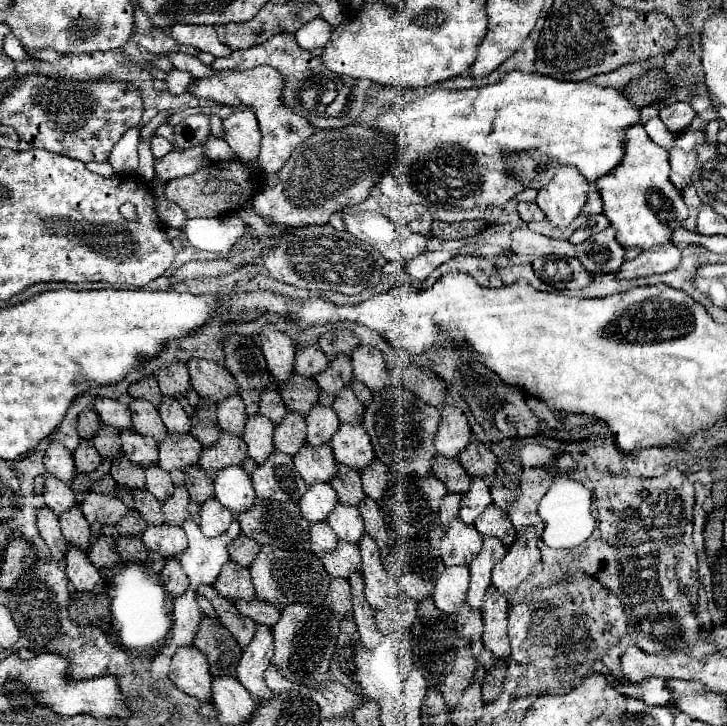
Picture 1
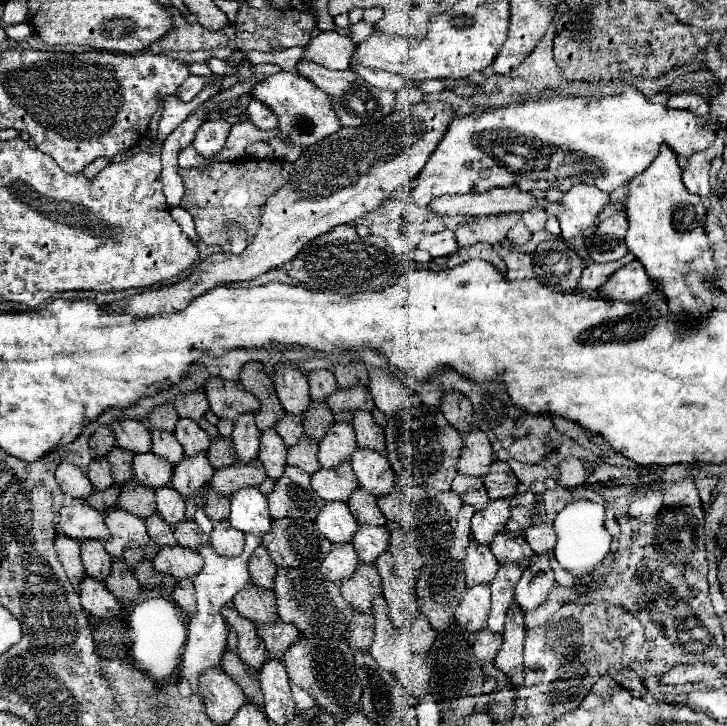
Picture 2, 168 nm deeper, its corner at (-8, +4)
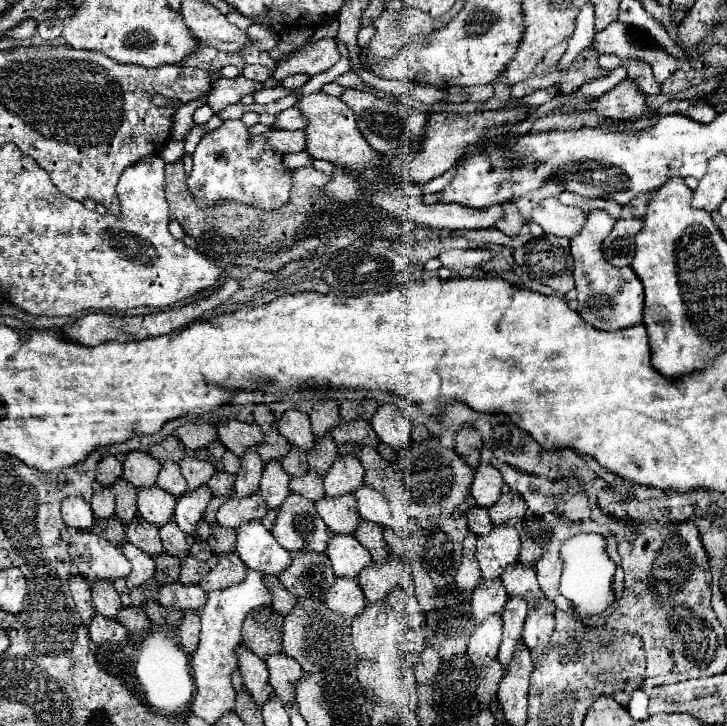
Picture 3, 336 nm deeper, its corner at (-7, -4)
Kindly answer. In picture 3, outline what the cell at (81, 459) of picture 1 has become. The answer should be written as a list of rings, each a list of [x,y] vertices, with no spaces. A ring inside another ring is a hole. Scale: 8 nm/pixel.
[[[96,488],[92,500],[90,500],[90,506],[92,506],[92,512],[96,518],[112,518],[114,516],[114,494],[110,488]]]

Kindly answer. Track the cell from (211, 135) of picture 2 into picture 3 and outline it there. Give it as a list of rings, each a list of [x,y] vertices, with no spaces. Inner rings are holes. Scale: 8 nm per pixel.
[[[226,120],[218,130],[206,134],[192,158],[194,168],[186,182],[200,208],[232,200],[262,210],[276,210],[290,198],[292,178],[286,176],[288,168],[282,166],[284,154],[272,150],[264,136],[252,136],[242,120]]]

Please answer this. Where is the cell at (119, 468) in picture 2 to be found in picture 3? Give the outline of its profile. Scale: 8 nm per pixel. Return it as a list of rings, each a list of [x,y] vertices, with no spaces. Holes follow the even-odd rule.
[[[120,478],[114,486],[112,492],[116,496],[116,518],[124,524],[128,524],[136,516],[136,490],[130,482]]]

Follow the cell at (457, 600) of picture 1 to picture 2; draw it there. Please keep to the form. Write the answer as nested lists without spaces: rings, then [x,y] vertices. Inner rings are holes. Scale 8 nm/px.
[[[477,584],[467,586],[461,592],[461,600],[455,608],[455,620],[469,632],[477,632],[487,626],[487,614],[489,614],[489,586]]]

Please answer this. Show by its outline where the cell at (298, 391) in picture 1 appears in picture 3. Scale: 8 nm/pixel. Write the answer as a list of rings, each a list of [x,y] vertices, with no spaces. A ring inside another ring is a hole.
[[[316,438],[312,450],[308,452],[308,466],[318,476],[326,476],[336,458],[338,458],[336,444],[330,438]]]

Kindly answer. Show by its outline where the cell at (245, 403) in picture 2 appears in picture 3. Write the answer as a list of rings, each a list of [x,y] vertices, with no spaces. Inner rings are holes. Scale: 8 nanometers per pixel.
[[[228,420],[218,426],[220,442],[238,458],[242,458],[248,448],[256,448],[262,442],[262,436],[264,434],[256,424],[240,424],[240,422]]]

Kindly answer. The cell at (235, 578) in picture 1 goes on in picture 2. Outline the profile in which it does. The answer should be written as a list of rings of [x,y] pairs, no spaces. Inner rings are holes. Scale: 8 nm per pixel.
[[[259,586],[243,588],[243,592],[235,594],[233,608],[241,616],[253,620],[255,624],[277,620],[275,594],[273,594],[273,590],[267,590],[267,588],[259,588]]]

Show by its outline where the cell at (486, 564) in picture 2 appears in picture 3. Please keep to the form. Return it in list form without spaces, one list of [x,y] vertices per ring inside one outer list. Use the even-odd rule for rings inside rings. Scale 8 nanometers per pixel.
[[[482,580],[480,586],[474,590],[470,604],[476,622],[480,624],[482,620],[486,620],[486,616],[494,616],[494,614],[500,616],[502,608],[506,606],[506,600],[508,594],[500,580]]]

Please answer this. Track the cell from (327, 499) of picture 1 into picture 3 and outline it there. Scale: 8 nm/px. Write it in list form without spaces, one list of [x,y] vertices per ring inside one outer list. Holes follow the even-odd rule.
[[[334,534],[328,542],[328,558],[338,578],[358,578],[358,574],[372,562],[370,552],[354,536]]]

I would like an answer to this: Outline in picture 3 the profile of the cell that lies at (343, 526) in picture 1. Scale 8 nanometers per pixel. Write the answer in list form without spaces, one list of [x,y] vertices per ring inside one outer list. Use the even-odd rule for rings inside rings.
[[[388,556],[384,564],[370,564],[370,568],[366,568],[360,576],[358,576],[358,584],[364,592],[364,598],[368,604],[380,602],[386,598],[386,594],[390,594],[390,590],[402,586],[402,572],[404,572],[404,564],[394,558]]]

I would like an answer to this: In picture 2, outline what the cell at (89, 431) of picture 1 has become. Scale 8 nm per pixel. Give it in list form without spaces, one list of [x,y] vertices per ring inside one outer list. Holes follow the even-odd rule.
[[[99,426],[89,438],[89,446],[95,450],[95,456],[105,456],[115,446],[115,434],[109,426]]]

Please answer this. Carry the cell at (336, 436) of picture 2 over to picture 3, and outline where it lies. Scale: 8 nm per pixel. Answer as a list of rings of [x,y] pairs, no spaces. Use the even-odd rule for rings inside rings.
[[[340,456],[330,472],[324,478],[326,496],[338,498],[344,494],[352,494],[364,482],[364,468],[356,456]]]

